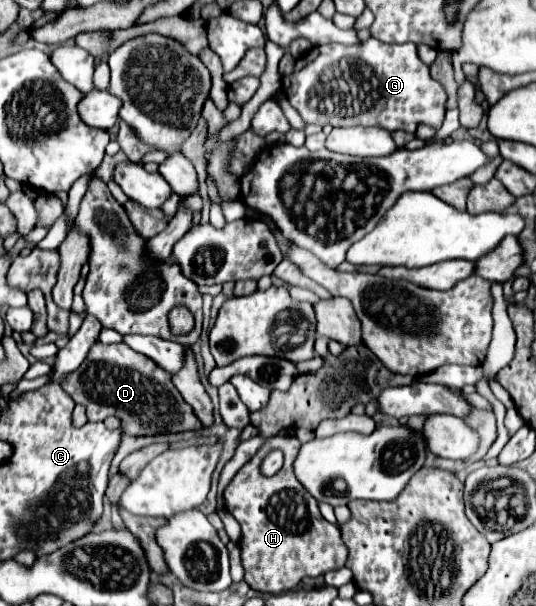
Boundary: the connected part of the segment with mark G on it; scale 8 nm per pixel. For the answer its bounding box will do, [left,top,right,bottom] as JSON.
[282,37,448,133]

